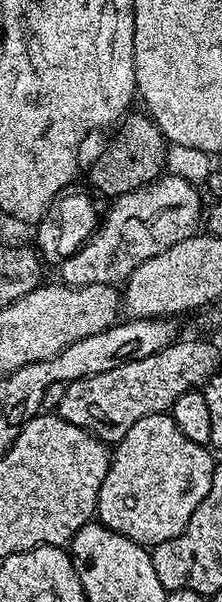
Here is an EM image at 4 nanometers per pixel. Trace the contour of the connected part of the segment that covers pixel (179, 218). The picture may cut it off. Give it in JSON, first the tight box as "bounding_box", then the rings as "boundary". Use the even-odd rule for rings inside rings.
{"bounding_box":[59,174,204,288],"boundary":[[[164,174],[150,184],[143,184],[134,192],[115,197],[111,201],[112,209],[105,220],[103,217],[96,235],[73,256],[67,257],[61,263],[64,265],[60,268],[59,279],[73,288],[81,288],[87,284],[116,286],[127,281],[129,273],[147,261],[144,256],[148,257],[148,252],[162,254],[160,242],[154,242],[156,238],[150,238],[150,226],[132,226],[132,216],[148,218],[156,210],[160,210],[160,240],[164,240],[164,249],[170,250],[168,244],[178,246],[178,242],[197,235],[198,226],[200,224],[201,227],[204,218],[204,210],[200,208],[199,192],[200,190],[187,180],[176,175]]]}

